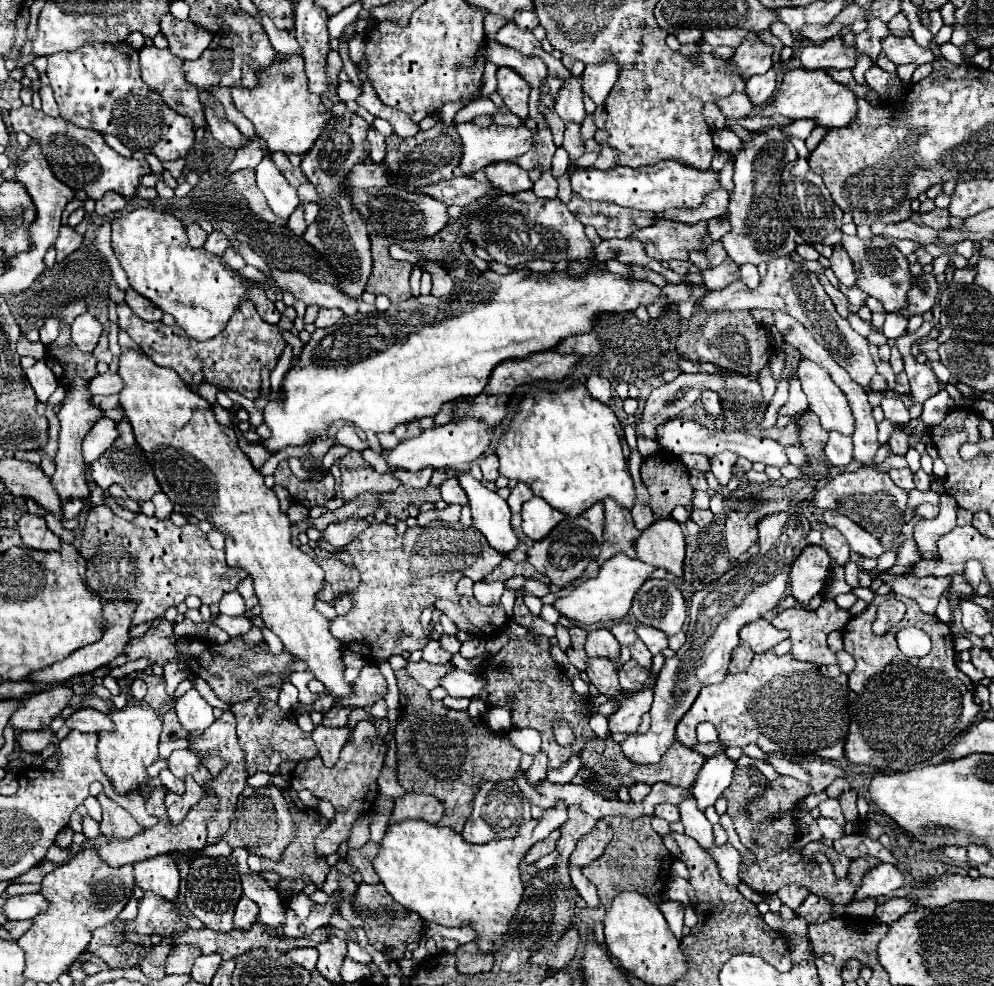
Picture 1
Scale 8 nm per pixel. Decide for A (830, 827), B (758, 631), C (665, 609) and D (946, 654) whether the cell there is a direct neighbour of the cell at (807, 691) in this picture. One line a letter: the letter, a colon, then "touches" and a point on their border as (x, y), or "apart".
A: apart
B: touches (763, 651)
C: apart
D: touches (849, 718)

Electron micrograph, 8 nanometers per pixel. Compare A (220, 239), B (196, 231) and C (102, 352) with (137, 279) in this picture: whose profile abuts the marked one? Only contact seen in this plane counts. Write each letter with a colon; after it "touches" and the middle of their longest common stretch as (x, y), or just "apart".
A: touches (210, 252)
B: touches (188, 240)
C: apart

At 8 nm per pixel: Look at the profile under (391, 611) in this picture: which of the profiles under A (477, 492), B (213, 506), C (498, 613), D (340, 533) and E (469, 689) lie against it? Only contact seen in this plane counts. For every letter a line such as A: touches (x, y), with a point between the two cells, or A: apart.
A: touches (488, 541)
B: touches (335, 637)
C: touches (463, 577)
D: touches (347, 543)
E: apart

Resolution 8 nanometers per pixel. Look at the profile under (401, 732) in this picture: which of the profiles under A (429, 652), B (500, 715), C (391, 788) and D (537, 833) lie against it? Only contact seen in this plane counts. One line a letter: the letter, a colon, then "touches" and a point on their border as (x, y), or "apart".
A: apart
B: touches (490, 726)
C: touches (400, 783)
D: touches (449, 827)

